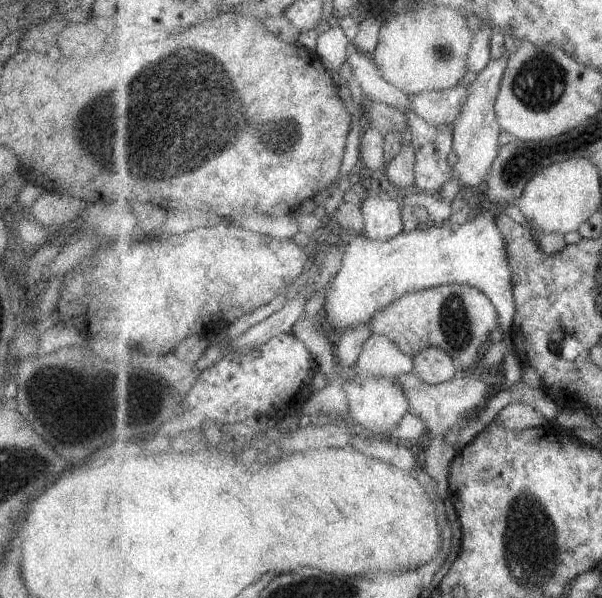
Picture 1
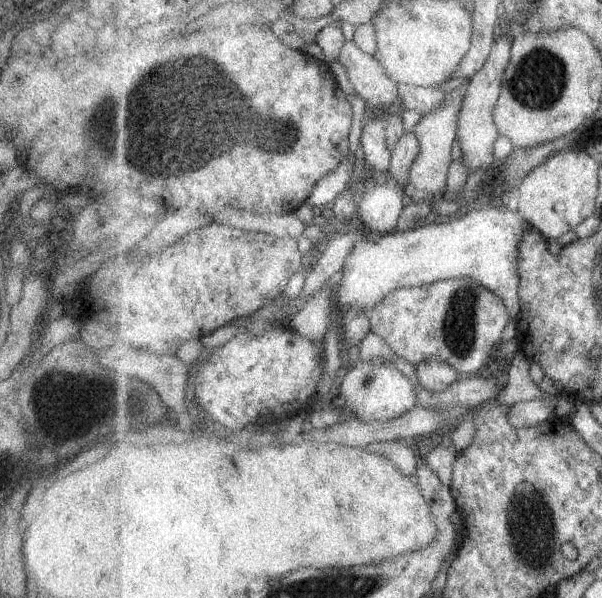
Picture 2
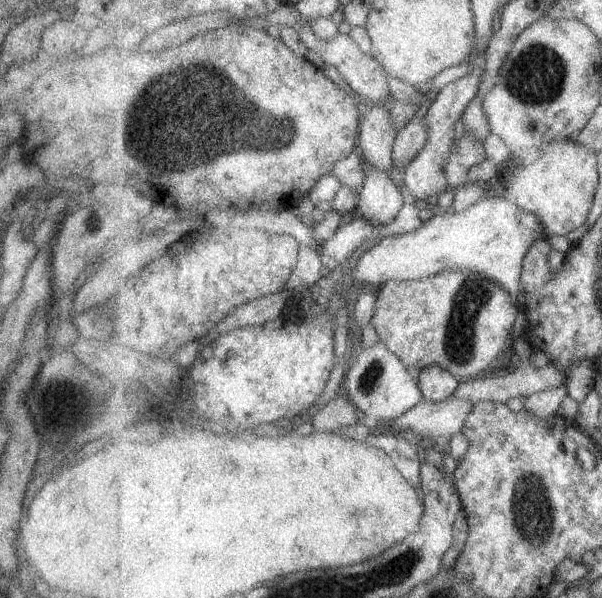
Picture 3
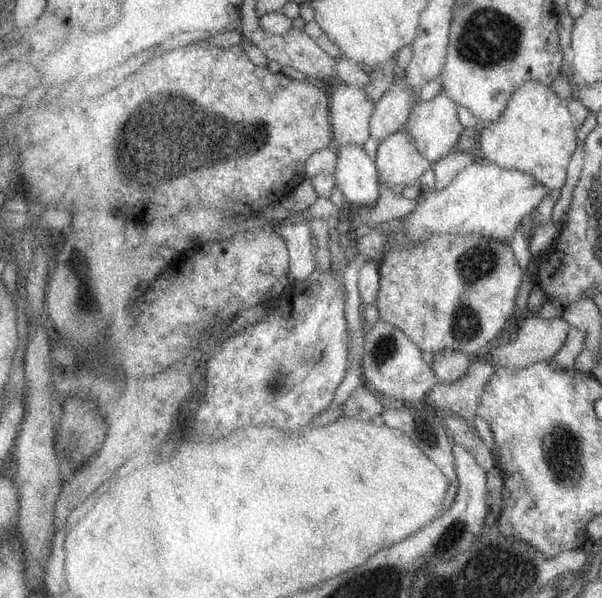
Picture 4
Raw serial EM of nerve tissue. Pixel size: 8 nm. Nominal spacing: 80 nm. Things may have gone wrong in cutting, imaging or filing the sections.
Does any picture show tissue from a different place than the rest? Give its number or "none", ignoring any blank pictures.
none

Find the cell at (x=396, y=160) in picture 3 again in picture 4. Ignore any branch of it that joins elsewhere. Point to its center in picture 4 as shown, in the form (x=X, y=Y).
(x=392, y=113)

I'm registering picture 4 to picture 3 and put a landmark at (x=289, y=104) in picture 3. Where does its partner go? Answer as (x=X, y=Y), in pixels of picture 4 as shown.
(x=258, y=109)

